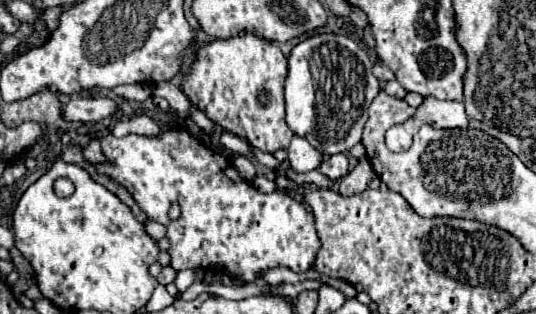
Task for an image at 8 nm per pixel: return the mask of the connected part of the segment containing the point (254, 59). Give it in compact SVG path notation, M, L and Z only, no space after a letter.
M243 30L225 40L213 40L195 52L189 72L183 76L181 88L195 108L205 112L215 124L227 132L245 138L261 152L277 152L289 148L293 132L285 124L283 86L287 78L287 58L271 40Z

